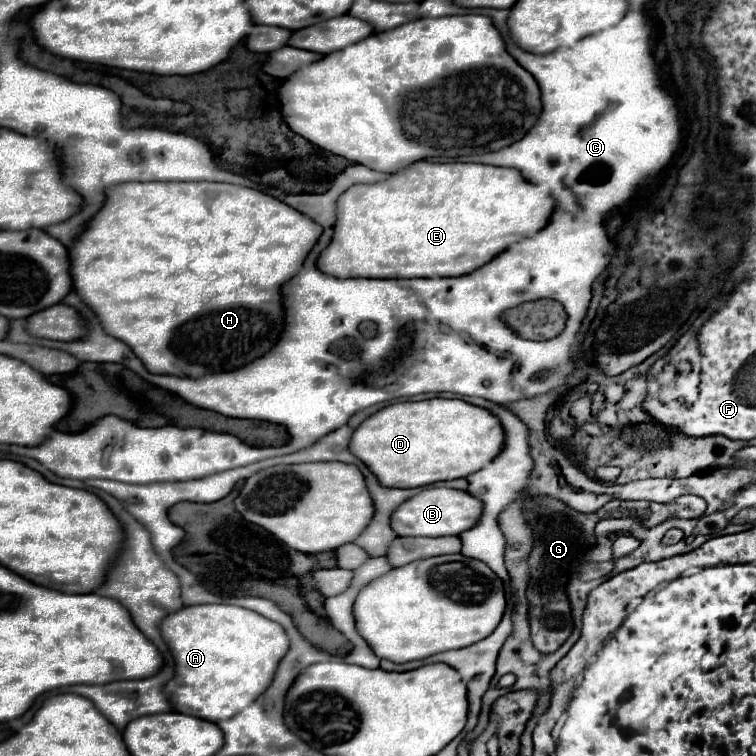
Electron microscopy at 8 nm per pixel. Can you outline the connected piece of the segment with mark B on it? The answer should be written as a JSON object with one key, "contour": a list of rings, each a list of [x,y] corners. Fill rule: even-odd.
{"contour":[[[424,488],[416,496],[404,500],[392,516],[390,526],[396,536],[458,536],[460,532],[472,528],[482,514],[482,502],[464,490],[452,488]]]}

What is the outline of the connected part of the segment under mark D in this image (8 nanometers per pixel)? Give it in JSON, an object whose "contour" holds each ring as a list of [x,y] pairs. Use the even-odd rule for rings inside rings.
{"contour":[[[432,398],[424,402],[396,402],[368,416],[354,430],[354,436],[350,438],[350,452],[354,452],[354,456],[358,456],[364,464],[368,464],[368,468],[374,472],[374,476],[378,476],[378,482],[382,486],[420,488],[442,480],[466,478],[468,474],[488,464],[494,456],[498,456],[502,444],[504,444],[502,426],[494,414],[486,412],[484,408],[472,406],[464,400]]]}

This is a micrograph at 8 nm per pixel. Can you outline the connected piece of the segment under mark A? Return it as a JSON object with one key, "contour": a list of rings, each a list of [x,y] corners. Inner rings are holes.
{"contour":[[[230,604],[184,606],[178,612],[172,612],[170,616],[162,618],[162,624],[158,628],[174,656],[172,686],[166,686],[170,704],[174,704],[174,710],[182,714],[190,714],[210,722],[232,718],[242,708],[250,706],[250,702],[254,702],[270,686],[274,670],[278,668],[280,658],[290,646],[290,640],[282,626],[260,616],[258,612]]]}

